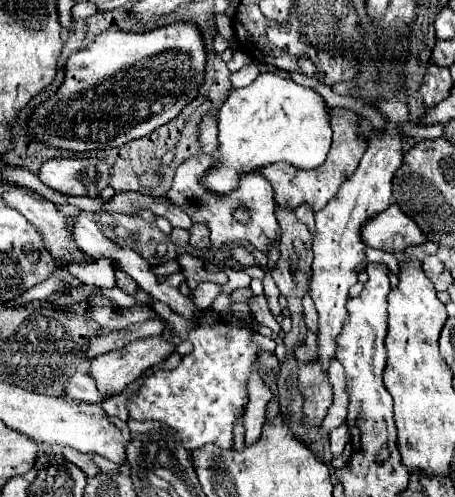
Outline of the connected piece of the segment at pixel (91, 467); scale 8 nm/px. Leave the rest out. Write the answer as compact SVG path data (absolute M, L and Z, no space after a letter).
M62 448L62 456L68 460L68 462L72 462L72 464L76 464L88 478L94 478L96 474L100 474L102 472L102 468L96 464L96 454L82 454L82 452L78 452L78 450L72 450L72 448Z

